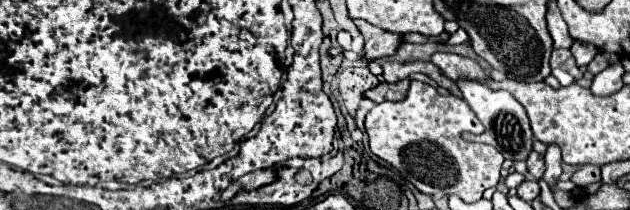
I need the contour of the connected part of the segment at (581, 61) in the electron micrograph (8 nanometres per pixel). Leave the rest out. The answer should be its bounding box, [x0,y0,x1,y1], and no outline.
[571,41,599,67]

